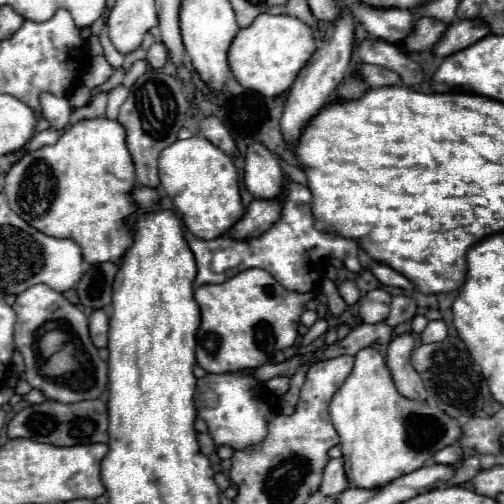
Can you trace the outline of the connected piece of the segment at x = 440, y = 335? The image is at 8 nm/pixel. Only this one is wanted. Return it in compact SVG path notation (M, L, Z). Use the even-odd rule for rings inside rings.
M430 321L420 337L422 337L422 343L444 341L446 339L446 325L444 325L444 321Z

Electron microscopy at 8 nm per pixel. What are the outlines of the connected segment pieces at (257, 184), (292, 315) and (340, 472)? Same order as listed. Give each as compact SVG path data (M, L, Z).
M252 143L246 149L246 165L244 165L244 183L246 189L254 197L272 199L282 193L284 173L276 157L262 145Z
M246 269L220 285L200 285L194 291L202 319L196 333L198 365L208 373L234 373L274 359L278 351L294 345L300 315L318 291L290 293L264 269Z
M330 459L330 463L324 469L320 495L336 497L346 489L348 489L348 477L344 471L344 459Z

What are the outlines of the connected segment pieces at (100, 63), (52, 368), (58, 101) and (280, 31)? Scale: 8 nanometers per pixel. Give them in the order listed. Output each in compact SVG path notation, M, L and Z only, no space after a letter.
M100 55L100 57L94 57L94 59L90 61L90 67L88 67L88 71L82 75L82 81L84 81L86 87L94 89L94 87L102 85L110 75L112 75L112 67L110 67L108 61L104 59L104 55Z
M34 285L14 301L16 311L16 349L24 355L26 381L44 391L48 399L60 403L78 403L98 399L108 385L108 367L98 357L98 349L88 335L88 317L72 305L62 293L48 285Z
M42 93L40 95L40 109L44 119L48 119L48 123L54 129L62 129L68 125L68 117L70 117L70 103L66 97L56 97L52 93Z
M262 13L250 27L238 31L230 45L228 61L232 75L242 87L258 91L266 97L278 97L294 83L294 77L306 65L314 51L314 35L306 23L290 15Z

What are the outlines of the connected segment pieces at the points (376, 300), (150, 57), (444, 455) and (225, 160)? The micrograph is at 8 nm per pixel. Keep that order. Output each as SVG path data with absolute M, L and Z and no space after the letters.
M382 287L368 291L368 295L364 295L358 301L358 311L360 311L362 321L364 323L384 321L390 313L390 301L392 301L392 295Z
M152 43L152 47L148 49L148 55L146 55L146 63L154 69L160 69L164 63L168 61L168 53L166 53L166 45L162 43Z
M458 443L448 445L446 449L440 449L432 459L434 463L442 463L442 465L458 465L462 461L462 447Z
M196 135L168 145L158 159L158 177L164 193L172 199L174 209L180 213L188 231L200 239L216 239L234 227L244 215L240 199L238 171L222 149L212 145L206 137Z

